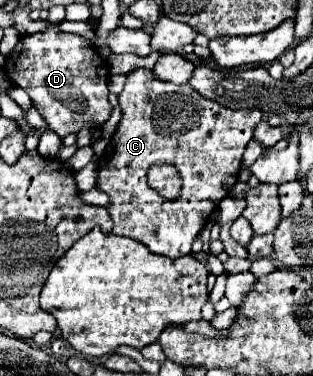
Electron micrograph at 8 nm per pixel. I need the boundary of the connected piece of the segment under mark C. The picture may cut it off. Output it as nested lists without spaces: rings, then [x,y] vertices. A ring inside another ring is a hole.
[[[133,69],[127,83],[119,93],[119,107],[123,117],[113,133],[103,157],[99,159],[97,187],[111,197],[107,207],[113,219],[113,233],[141,241],[149,251],[177,259],[191,253],[191,243],[205,227],[209,215],[217,209],[219,201],[231,193],[241,169],[241,155],[253,137],[255,125],[263,113],[259,109],[229,109],[197,95],[189,85],[165,83],[153,75],[151,69]],[[153,163],[171,163],[181,177],[181,195],[173,201],[163,199],[147,183],[147,171]]]

